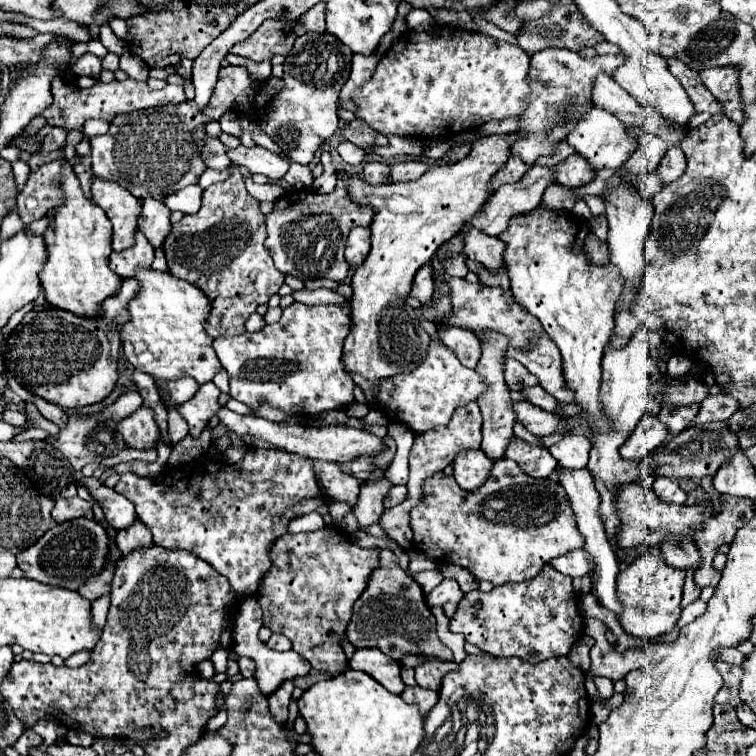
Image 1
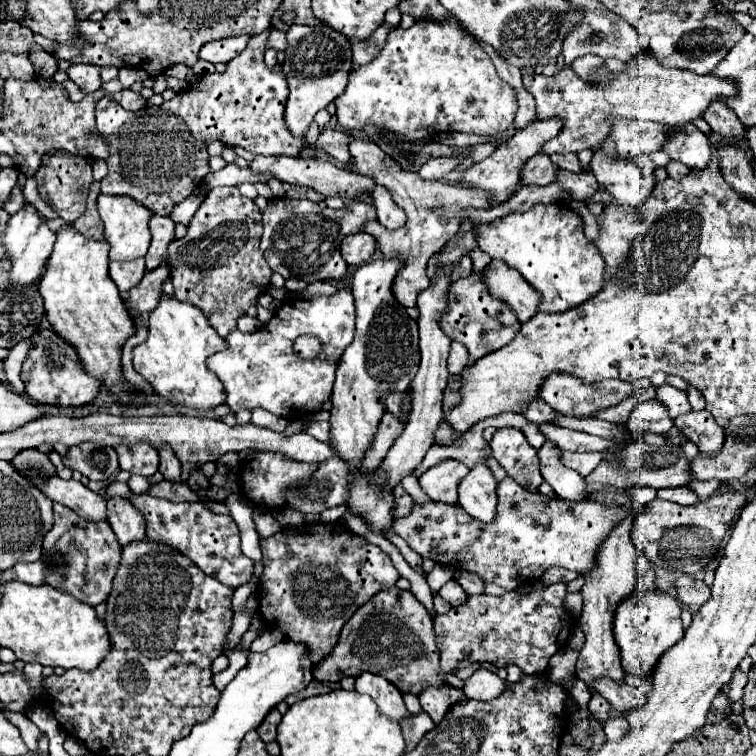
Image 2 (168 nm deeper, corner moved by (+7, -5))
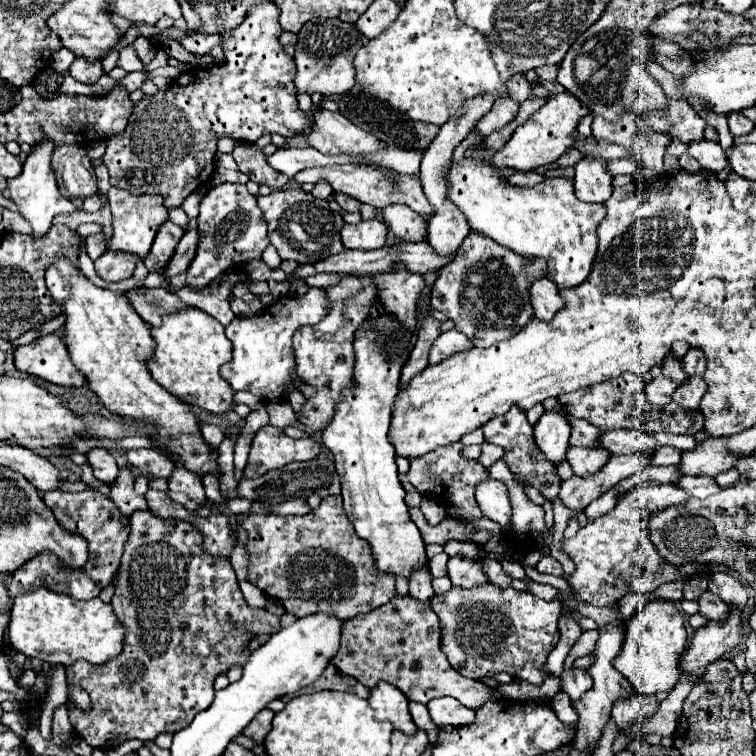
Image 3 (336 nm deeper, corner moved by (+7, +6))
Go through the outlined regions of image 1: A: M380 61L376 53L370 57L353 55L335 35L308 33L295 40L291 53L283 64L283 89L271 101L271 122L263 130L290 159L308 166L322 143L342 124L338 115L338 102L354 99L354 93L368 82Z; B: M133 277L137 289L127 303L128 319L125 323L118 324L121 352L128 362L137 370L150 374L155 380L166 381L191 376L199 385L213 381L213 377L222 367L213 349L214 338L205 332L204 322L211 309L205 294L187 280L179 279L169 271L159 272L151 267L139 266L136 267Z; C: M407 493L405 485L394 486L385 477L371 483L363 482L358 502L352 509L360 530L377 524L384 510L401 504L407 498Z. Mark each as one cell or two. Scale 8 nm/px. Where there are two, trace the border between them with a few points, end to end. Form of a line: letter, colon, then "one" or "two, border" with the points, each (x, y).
A: two, border (353, 55), (351, 57), (348, 77), (339, 92), (339, 100)
B: one
C: two, border (393, 486), (382, 497), (382, 503), (386, 508)

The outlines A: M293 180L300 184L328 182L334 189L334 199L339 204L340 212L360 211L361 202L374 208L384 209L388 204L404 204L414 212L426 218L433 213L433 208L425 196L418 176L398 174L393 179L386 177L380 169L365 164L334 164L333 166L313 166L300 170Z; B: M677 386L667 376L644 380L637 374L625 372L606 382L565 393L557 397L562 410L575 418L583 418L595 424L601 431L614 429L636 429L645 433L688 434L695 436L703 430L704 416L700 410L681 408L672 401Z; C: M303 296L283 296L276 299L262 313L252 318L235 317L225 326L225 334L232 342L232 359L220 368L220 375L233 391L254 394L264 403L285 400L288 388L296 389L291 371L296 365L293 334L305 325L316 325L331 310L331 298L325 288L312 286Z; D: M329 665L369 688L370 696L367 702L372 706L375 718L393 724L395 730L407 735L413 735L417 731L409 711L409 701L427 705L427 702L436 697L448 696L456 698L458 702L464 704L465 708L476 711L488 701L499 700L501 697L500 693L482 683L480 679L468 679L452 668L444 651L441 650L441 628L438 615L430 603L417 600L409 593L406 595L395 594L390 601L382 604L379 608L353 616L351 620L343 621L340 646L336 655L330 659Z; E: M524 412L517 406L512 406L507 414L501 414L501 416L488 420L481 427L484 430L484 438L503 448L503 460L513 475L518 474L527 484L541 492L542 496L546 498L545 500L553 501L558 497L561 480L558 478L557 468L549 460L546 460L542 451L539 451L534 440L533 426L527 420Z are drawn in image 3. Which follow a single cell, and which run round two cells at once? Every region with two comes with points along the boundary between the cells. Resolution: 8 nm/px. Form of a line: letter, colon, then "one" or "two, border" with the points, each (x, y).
A: two, border (334, 193), (340, 191), (354, 197), (360, 203)
B: two, border (646, 380), (644, 392), (649, 403), (657, 406), (672, 401)
C: one
D: two, border (369, 688), (381, 681), (391, 683), (403, 693), (408, 701)
E: one

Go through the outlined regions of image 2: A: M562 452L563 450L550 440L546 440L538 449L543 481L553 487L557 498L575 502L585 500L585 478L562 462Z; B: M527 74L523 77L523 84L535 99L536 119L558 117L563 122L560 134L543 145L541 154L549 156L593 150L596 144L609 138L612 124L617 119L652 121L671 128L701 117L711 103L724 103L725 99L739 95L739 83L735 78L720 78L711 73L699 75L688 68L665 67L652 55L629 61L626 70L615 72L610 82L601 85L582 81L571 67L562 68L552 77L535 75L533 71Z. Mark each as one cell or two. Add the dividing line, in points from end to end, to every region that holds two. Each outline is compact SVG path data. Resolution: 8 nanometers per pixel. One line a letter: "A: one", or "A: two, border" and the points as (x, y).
A: one
B: one

